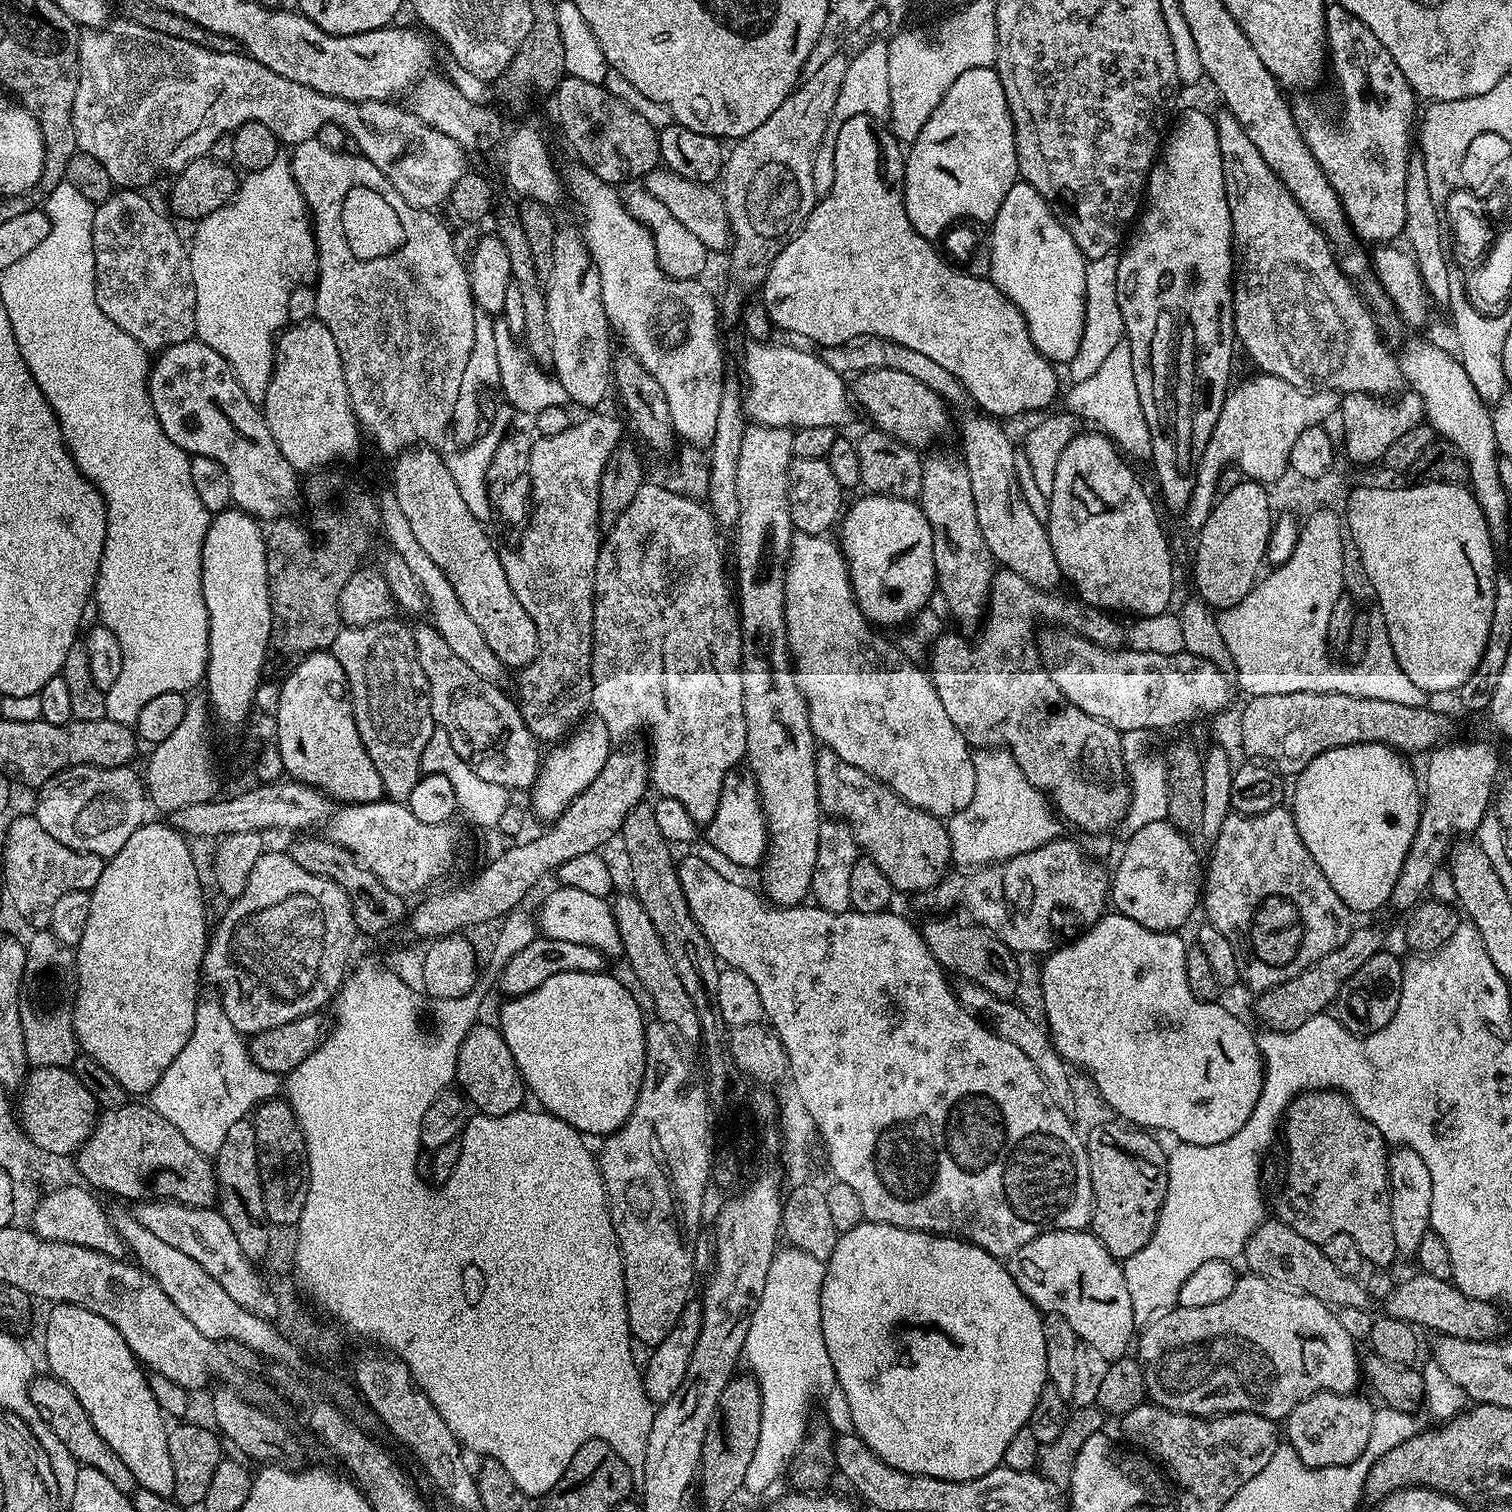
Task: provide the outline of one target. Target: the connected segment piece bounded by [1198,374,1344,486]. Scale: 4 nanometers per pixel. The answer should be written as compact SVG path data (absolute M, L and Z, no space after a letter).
M1255 375L1237 388L1235 385L1224 400L1218 422L1200 456L1198 480L1201 485L1214 483L1224 464L1237 464L1247 479L1272 486L1289 471L1290 450L1294 450L1298 434L1315 424L1323 424L1333 442L1344 439L1343 422L1337 411L1341 393L1295 388L1277 376Z

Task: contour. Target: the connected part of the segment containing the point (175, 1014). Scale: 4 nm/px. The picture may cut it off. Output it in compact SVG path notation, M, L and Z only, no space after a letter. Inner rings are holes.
M151 822L141 824L138 830L134 830L134 834L130 834L130 842L126 842L126 846L122 846L122 850L118 850L118 854L111 856L107 863L105 863L104 869L102 870L102 878L98 878L98 882L92 887L90 893L92 901L90 902L90 919L86 922L86 934L82 934L79 944L75 945L74 948L76 953L76 971L74 976L78 983L75 985L76 998L72 1006L72 1025L76 1031L76 1042L79 1051L83 1055L102 1062L102 1066L106 1066L106 1070L110 1070L110 1074L114 1074L114 1078L118 1078L118 1082L122 1082L122 1086L129 1094L136 1094L136 1092L144 1092L144 1094L151 1093L152 1088L159 1082L163 1074L166 1073L167 1067L174 1062L174 1058L178 1057L182 1048L186 1046L186 1042L194 1030L195 1010L198 997L201 995L200 984L202 980L202 969L204 967L204 950L208 947L208 937L210 935L210 924L204 921L204 892L200 889L200 876L196 873L196 864L192 861L191 850L188 849L189 841L181 833L177 832L175 828L169 826L167 823L164 824L151 824Z

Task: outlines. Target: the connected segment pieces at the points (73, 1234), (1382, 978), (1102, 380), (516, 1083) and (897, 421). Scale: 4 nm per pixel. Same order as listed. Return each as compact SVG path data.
M73 1186L56 1188L50 1192L52 1193L49 1196L41 1195L36 1203L30 1228L37 1236L41 1236L43 1240L61 1240L67 1244L86 1246L109 1254L121 1251L122 1241L116 1234L110 1216L108 1220L107 1214L100 1206L99 1195L90 1194L88 1188L79 1189Z
M1382 950L1374 954L1374 958L1362 962L1362 966L1358 966L1358 970L1354 970L1350 978L1346 978L1334 1001L1334 1015L1346 1031L1367 1034L1388 1025L1390 1018L1398 1010L1401 971L1401 961L1396 961L1388 950Z
M1121 342L1118 346L1114 346L1114 350L1110 350L1106 362L1102 362L1102 366L1098 366L1098 370L1090 374L1090 378L1072 384L1064 396L1064 404L1068 407L1065 409L1069 413L1079 414L1081 417L1084 415L1086 419L1093 420L1097 424L1093 425L1124 454L1134 451L1136 444L1143 445L1146 440L1140 399L1130 379L1131 367L1130 346L1126 342Z
M480 1022L469 1030L462 1038L460 1049L456 1055L455 1083L459 1091L466 1097L467 1103L476 1107L477 1113L485 1116L501 1116L521 1111L520 1104L526 1100L524 1081L516 1068L514 1058L506 1046L504 1036L499 1027Z
M875 367L871 371L863 371L855 377L856 388L854 384L854 400L857 405L860 404L868 411L868 416L873 420L875 427L881 432L888 433L895 440L902 441L908 447L917 450L923 449L923 444L928 444L944 427L948 424L948 412L944 400L940 398L934 390L928 389L916 378L910 377L900 370Z

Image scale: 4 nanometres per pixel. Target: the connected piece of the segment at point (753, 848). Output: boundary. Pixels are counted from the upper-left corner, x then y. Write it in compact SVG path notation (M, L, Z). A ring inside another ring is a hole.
M731 770L724 776L720 788L720 800L713 818L706 825L708 840L732 864L752 868L761 863L766 852L766 825L760 810L756 783L751 775Z

